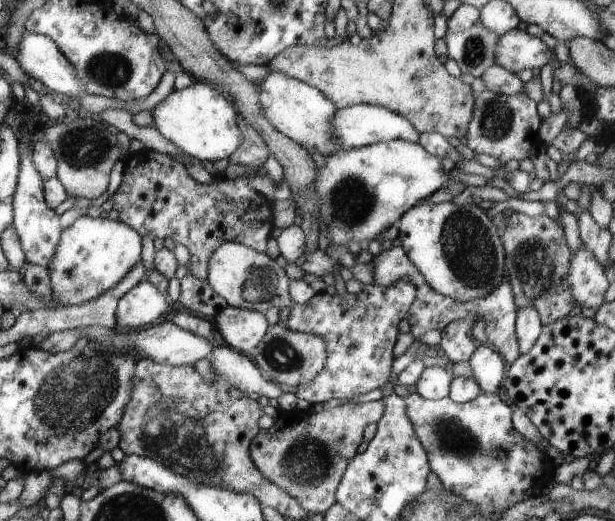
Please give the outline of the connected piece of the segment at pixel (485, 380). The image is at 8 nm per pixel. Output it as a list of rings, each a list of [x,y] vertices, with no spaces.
[[[479,344],[468,360],[481,392],[497,394],[498,389],[502,389],[507,373],[503,355],[497,349]]]

